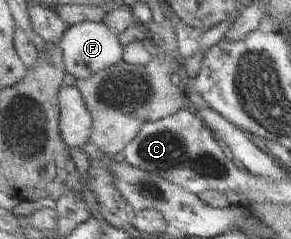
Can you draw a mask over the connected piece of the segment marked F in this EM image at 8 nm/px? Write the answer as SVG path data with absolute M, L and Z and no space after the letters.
M87 21L70 25L64 32L61 48L63 48L65 68L75 79L91 78L94 74L111 66L117 66L124 60L124 47L119 43L116 31L111 30L105 22Z

